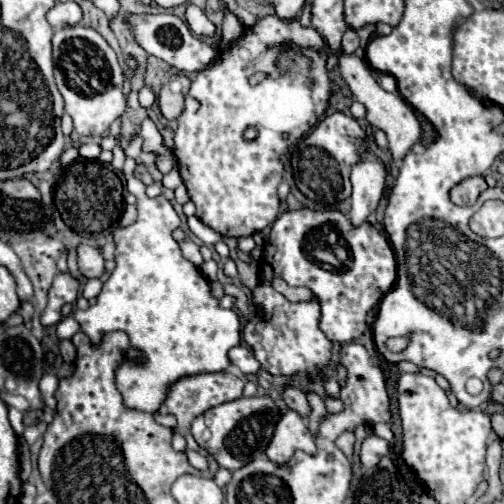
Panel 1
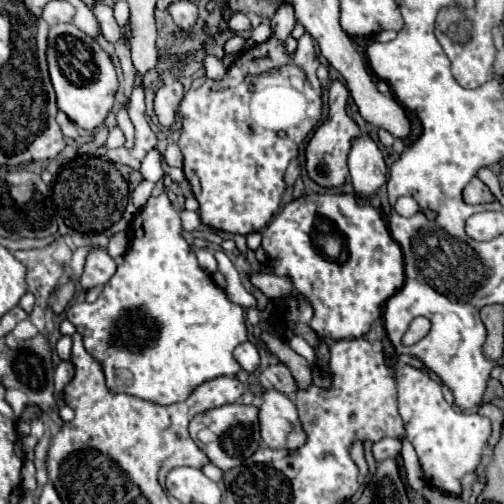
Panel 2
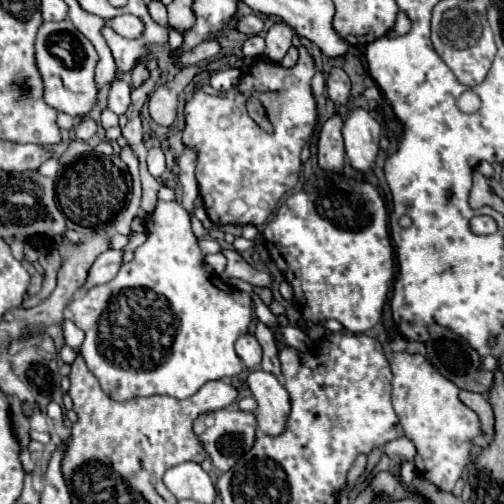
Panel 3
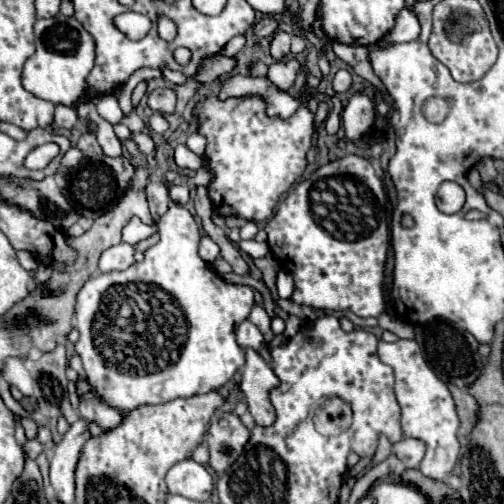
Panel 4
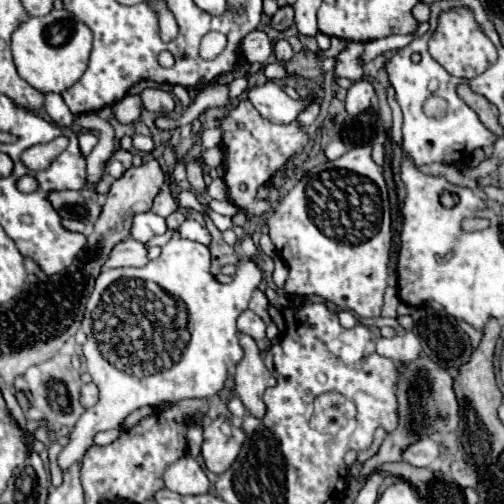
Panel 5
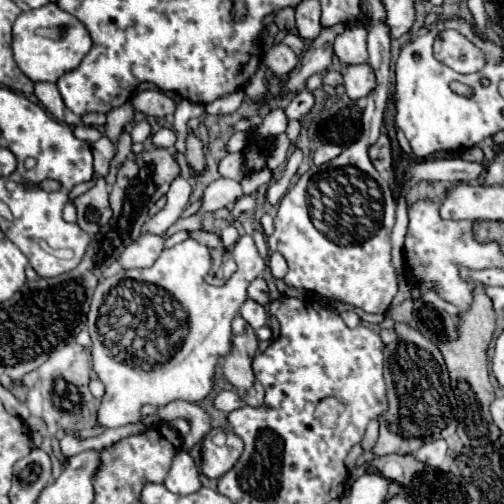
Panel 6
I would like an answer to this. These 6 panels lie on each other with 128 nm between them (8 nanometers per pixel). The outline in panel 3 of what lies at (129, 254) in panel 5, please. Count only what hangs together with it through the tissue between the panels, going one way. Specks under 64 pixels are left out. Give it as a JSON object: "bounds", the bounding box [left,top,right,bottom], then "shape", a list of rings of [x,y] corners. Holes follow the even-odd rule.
{"bounds":[82,250,122,290],"shape":[[[106,250],[106,252],[102,252],[96,258],[96,262],[92,264],[92,268],[88,272],[88,280],[84,282],[82,290],[88,290],[88,288],[92,288],[96,284],[110,282],[118,274],[120,266],[122,266],[122,250]]]}

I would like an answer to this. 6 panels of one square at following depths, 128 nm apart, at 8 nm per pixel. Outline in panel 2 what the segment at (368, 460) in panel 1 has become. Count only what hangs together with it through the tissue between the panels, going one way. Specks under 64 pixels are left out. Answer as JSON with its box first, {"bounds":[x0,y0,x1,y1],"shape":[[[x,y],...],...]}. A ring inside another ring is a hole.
{"bounds":[372,438,400,462],"shape":[[[384,438],[372,444],[372,454],[376,458],[376,462],[382,462],[386,458],[396,458],[400,454],[400,440],[398,438]]]}

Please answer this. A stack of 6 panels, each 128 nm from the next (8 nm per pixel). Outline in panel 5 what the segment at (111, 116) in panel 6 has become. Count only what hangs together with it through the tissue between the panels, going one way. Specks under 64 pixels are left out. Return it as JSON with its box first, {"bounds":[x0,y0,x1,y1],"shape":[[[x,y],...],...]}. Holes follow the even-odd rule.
{"bounds":[114,96,142,124],"shape":[[[126,96],[124,100],[120,100],[114,106],[114,118],[118,118],[122,124],[130,124],[136,122],[140,118],[140,110],[142,110],[142,100],[140,96]]]}

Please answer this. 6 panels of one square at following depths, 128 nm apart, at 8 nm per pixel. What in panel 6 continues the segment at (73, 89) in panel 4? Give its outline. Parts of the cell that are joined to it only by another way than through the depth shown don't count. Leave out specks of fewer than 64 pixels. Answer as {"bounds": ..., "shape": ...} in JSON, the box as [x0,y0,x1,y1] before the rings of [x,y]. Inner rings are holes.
{"bounds":[14,4,92,82],"shape":[[[56,4],[22,12],[14,22],[14,60],[32,82],[56,82],[64,72],[78,68],[90,48],[92,40],[84,24],[76,16],[60,10]]]}

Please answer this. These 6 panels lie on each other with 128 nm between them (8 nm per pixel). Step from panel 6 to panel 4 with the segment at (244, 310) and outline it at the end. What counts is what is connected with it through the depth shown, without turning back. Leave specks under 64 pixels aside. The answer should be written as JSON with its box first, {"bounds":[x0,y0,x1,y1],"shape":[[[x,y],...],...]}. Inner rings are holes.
{"bounds":[236,320,264,352],"shape":[[[246,320],[236,328],[236,342],[242,350],[252,348],[252,350],[258,352],[260,346],[264,344],[264,336],[260,334],[260,330],[250,320]]]}

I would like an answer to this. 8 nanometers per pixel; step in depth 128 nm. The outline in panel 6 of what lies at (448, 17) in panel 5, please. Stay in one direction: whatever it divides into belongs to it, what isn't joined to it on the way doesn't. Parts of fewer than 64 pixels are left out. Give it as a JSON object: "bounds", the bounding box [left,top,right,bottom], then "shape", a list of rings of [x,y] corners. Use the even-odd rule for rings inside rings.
{"bounds":[434,30,486,74],"shape":[[[442,30],[436,36],[434,56],[438,62],[460,74],[480,72],[486,64],[484,52],[456,30]]]}

